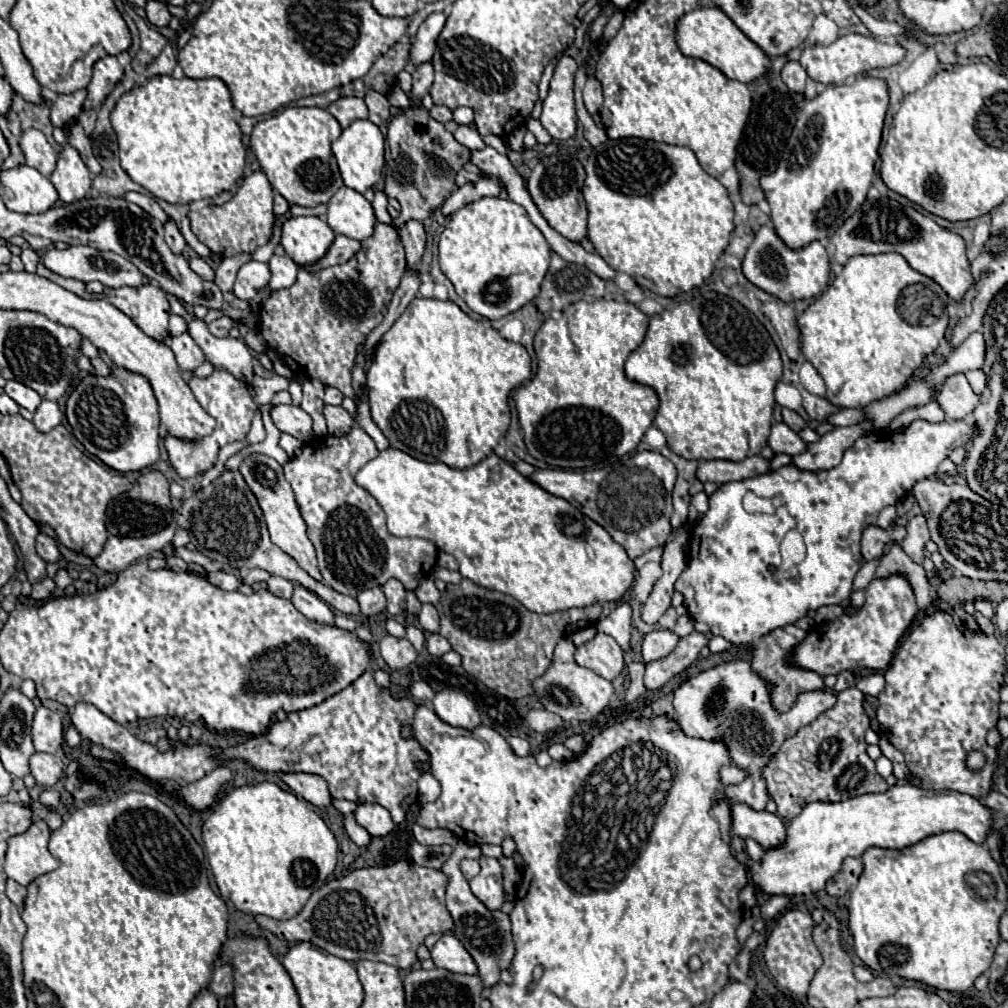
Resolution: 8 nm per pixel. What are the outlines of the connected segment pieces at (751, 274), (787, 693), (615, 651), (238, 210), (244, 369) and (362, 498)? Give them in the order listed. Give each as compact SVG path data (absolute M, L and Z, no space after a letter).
M761 226L761 230L755 234L755 240L745 254L741 268L751 284L787 304L791 304L793 300L819 296L829 282L829 256L817 240L803 246L801 250L793 250L785 246L783 240L779 240L775 228L771 226Z
M789 624L789 626L783 626L783 628L777 628L775 632L769 632L767 636L763 636L763 640L759 644L753 646L753 652L751 652L751 668L757 676L763 676L763 680L767 680L771 684L771 704L777 712L787 712L799 694L803 692L813 692L813 690L823 690L825 684L823 684L823 678L815 672L809 672L809 670L801 670L801 668L795 668L791 664L787 664L787 656L789 652L807 636L805 630Z
M597 634L593 640L581 644L575 652L575 662L607 680L619 676L625 664L619 644L607 634Z
M257 170L251 172L243 184L237 188L235 196L221 204L221 206L203 206L201 210L191 210L189 214L191 230L193 234L209 246L213 254L219 254L221 258L237 256L241 252L253 252L255 248L263 246L269 242L273 224L275 224L275 214L273 214L273 188L267 180L267 176Z
M169 294L171 312L183 316L189 322L189 334L197 342L197 346L205 352L207 362L213 364L215 370L231 372L237 380L251 382L253 378L253 366L251 366L251 354L249 348L235 338L217 338L207 330L207 324L203 320L197 320L193 314L185 312L181 302Z
M353 426L345 436L315 438L303 446L299 456L283 466L307 524L307 536L315 546L323 582L347 596L357 596L363 588L381 586L389 578L397 578L405 590L415 590L437 564L437 548L433 542L393 536L387 530L383 508L367 490L355 484L355 472L377 454L379 450L371 436L363 428Z

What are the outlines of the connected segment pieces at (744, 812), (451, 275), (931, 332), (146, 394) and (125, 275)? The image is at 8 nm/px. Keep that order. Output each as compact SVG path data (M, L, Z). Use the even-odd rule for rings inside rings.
M733 804L733 834L747 840L753 838L761 844L763 850L777 848L785 840L785 824L777 818L777 814L757 812L745 804Z
M489 198L457 210L439 236L439 266L467 306L483 318L499 320L527 302L541 288L551 248L541 230L513 200Z
M875 254L875 256L853 256L841 276L837 276L829 288L799 316L799 330L801 330L801 352L805 358L817 368L817 372L823 376L827 386L827 398L831 404L839 408L863 408L875 400L887 398L895 392L899 392L907 380L911 378L913 370L923 364L925 356L935 352L939 342L945 338L945 330L949 324L947 310L939 310L927 320L921 320L917 324L909 324L899 312L897 312L897 300L903 288L911 284L923 284L929 290L937 290L929 278L915 272L907 260L901 254Z
M113 368L109 376L85 376L77 388L67 398L67 420L73 428L75 438L85 446L85 450L107 466L119 472L143 470L159 460L159 412L157 400L151 384L145 376L135 372L123 372L123 368Z
M91 246L57 248L57 274L81 282L99 280L103 286L141 286L149 280L125 258L113 252L101 252Z

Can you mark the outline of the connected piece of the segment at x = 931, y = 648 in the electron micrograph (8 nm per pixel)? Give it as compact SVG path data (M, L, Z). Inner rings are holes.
M935 610L923 616L901 642L899 652L893 656L889 668L885 670L887 686L879 694L877 720L889 736L889 742L903 752L905 764L913 776L921 780L927 790L957 790L973 798L983 798L991 790L995 774L997 750L985 742L987 732L999 720L999 688L1005 674L1005 646L987 634L973 634L961 630L953 624L949 612ZM979 750L985 754L987 764L981 770L967 768L967 754Z

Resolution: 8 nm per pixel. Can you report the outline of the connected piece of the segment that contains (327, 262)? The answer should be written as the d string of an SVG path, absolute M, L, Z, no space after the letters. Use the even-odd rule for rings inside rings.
M337 234L335 240L333 240L333 244L329 246L327 254L325 254L321 260L317 260L315 264L307 264L307 266L303 266L303 268L309 270L309 272L319 272L319 270L323 270L323 268L327 268L327 266L343 264L343 262L347 262L359 248L361 248L361 244L359 244L357 240Z

